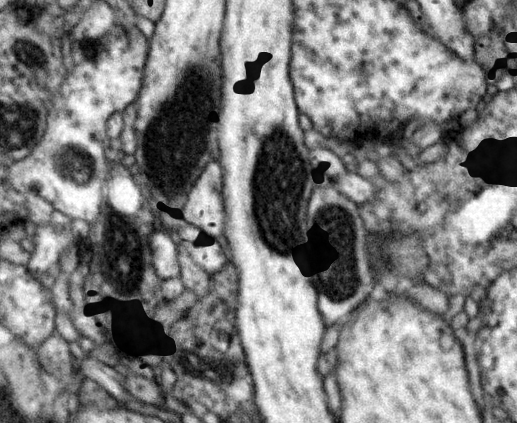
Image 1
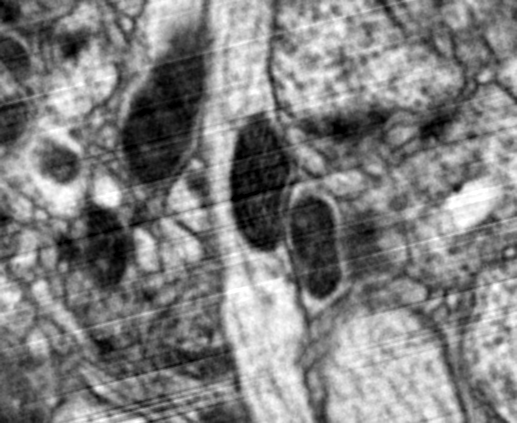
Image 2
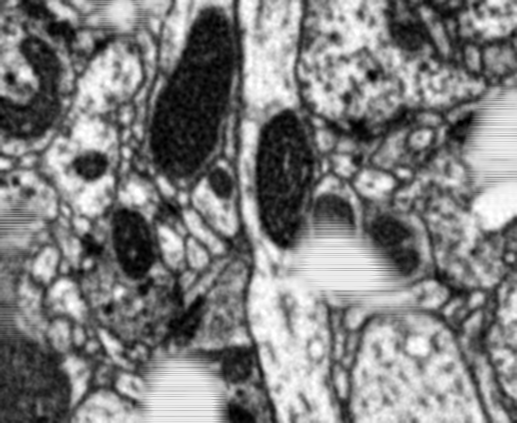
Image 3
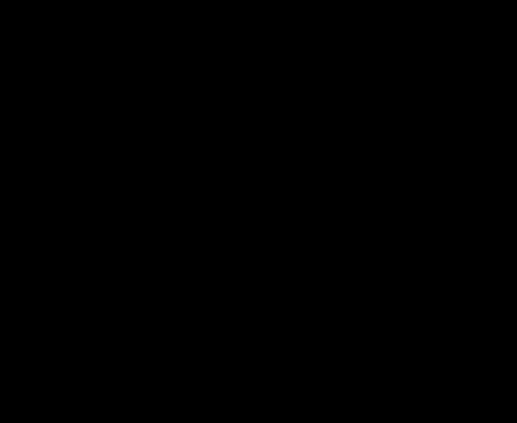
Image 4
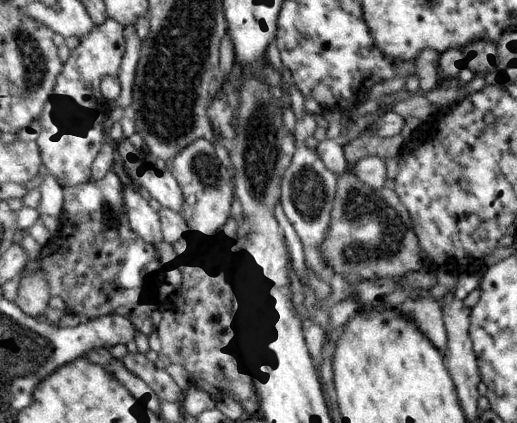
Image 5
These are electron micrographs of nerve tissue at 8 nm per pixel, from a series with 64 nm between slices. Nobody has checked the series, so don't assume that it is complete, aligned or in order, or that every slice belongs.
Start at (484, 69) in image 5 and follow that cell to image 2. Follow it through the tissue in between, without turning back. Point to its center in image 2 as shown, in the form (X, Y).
(472, 50)

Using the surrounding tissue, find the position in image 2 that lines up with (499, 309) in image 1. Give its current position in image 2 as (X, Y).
(480, 302)

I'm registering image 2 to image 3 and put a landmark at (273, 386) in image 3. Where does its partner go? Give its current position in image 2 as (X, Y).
(252, 386)

